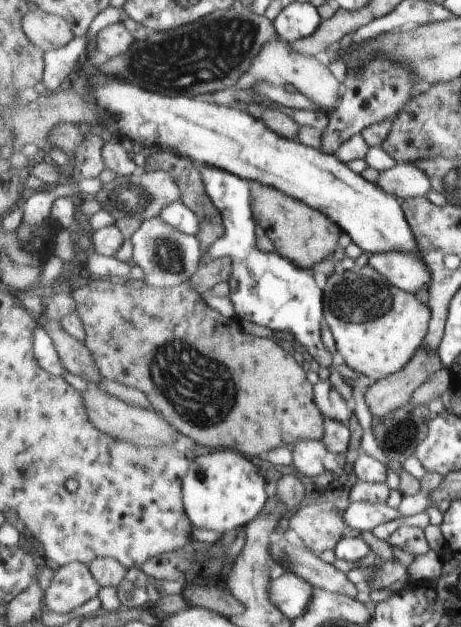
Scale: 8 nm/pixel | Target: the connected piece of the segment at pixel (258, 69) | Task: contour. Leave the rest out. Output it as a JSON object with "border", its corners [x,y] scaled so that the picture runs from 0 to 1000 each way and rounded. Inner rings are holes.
{"border":[[[607,59],[577,69],[566,78],[566,85],[553,91],[549,104],[525,121],[521,132],[525,132],[523,137],[531,144],[566,132],[601,137],[636,136],[644,140],[644,145],[681,159],[696,171],[698,177],[707,177],[707,180],[720,180],[738,163],[738,156],[733,156],[738,129],[720,120],[720,113],[711,110],[709,100],[688,89],[659,88],[638,81],[631,67]]]}

